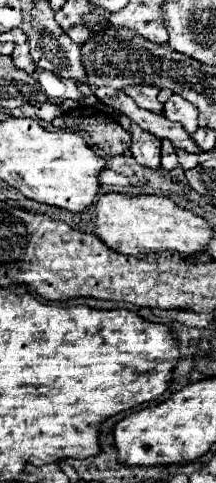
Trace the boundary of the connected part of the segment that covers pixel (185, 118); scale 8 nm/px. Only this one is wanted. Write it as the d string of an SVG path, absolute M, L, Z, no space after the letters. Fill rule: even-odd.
M173 94L164 104L165 117L170 121L181 123L189 135L199 129L198 114L198 109L193 104L177 94Z

